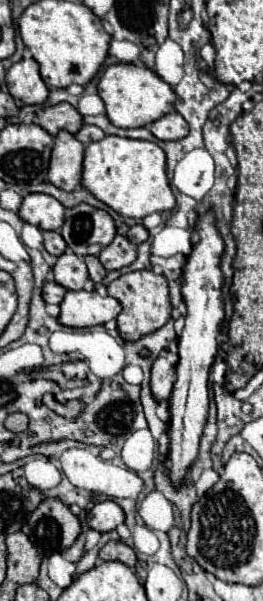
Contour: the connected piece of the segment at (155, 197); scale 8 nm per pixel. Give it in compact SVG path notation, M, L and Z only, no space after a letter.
M105 136L85 148L83 188L97 200L125 218L145 218L153 212L167 212L175 206L175 196L165 174L165 152L147 140Z

